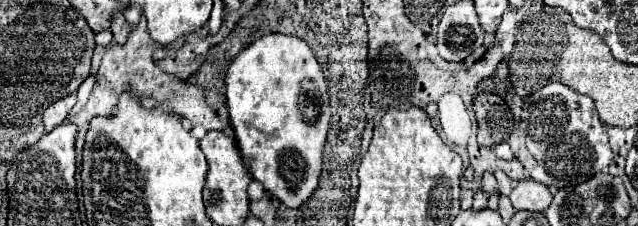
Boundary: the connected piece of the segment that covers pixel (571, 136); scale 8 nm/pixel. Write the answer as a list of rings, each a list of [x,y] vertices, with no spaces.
[[[551,82],[533,94],[525,94],[523,102],[521,122],[509,130],[509,144],[533,180],[555,188],[577,186],[611,164],[613,152],[607,140],[607,126],[599,120],[591,98]]]

